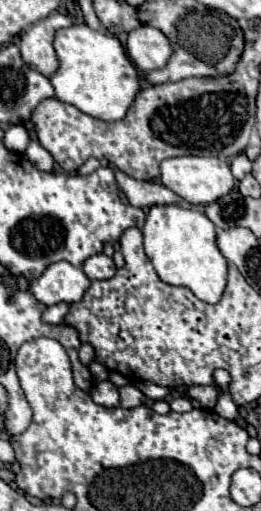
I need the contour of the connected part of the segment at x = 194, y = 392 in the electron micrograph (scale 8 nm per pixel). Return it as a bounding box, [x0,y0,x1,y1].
[186,385,218,409]

